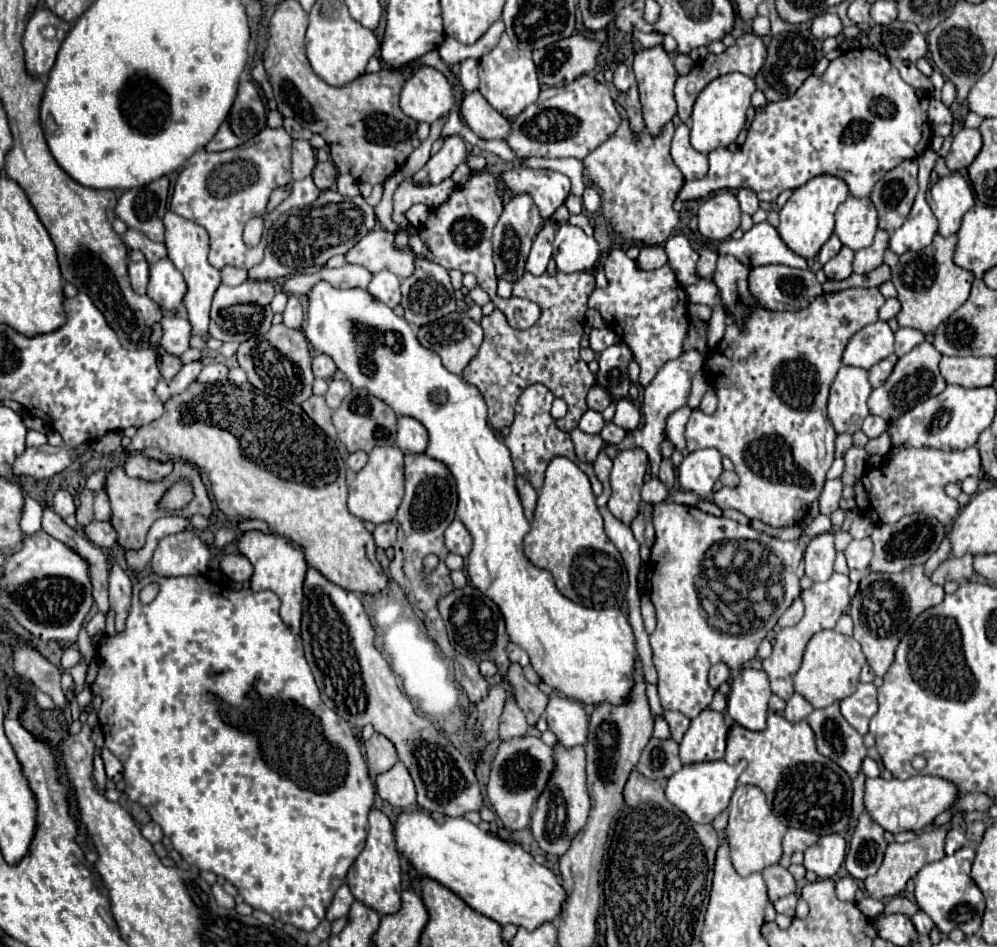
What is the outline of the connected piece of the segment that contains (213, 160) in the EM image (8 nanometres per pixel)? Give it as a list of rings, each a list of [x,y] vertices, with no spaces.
[[[265,126],[255,138],[247,140],[245,144],[233,150],[223,150],[223,152],[201,150],[187,160],[185,168],[181,170],[175,182],[175,192],[169,208],[179,216],[197,222],[209,232],[209,240],[211,240],[209,264],[213,268],[221,270],[225,266],[235,266],[235,268],[249,270],[251,266],[263,260],[265,238],[257,246],[249,248],[243,242],[243,226],[253,216],[263,216],[265,204],[273,188],[291,184],[291,194],[273,212],[273,218],[265,218],[265,234],[271,222],[281,214],[285,214],[289,208],[295,208],[295,206],[303,208],[317,200],[321,190],[315,186],[311,176],[297,182],[291,180],[291,142],[293,138],[287,134],[285,128]]]

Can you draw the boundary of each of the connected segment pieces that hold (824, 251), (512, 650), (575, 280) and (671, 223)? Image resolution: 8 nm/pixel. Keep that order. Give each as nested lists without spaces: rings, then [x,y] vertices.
[[[833,234],[833,236],[825,242],[825,246],[821,248],[821,252],[819,252],[819,262],[821,262],[821,264],[829,262],[829,260],[831,260],[839,250],[841,250],[841,246],[843,246],[843,244],[841,244],[841,240]]]
[[[513,642],[507,644],[507,654],[509,654],[509,660],[511,660],[511,662],[519,662],[521,666],[527,666],[527,664],[529,664],[527,652],[525,652],[523,648],[519,648],[517,644],[513,644]]]
[[[525,272],[519,280],[512,283],[512,295],[521,298],[531,298],[541,306],[541,318],[535,326],[531,326],[531,330],[511,330],[511,326],[507,326],[507,320],[503,318],[503,314],[499,310],[495,310],[491,316],[483,316],[481,318],[481,328],[485,330],[485,338],[483,344],[477,352],[477,356],[469,362],[467,372],[463,370],[463,380],[471,386],[475,386],[481,396],[485,398],[485,404],[489,408],[489,424],[495,430],[501,430],[503,426],[509,426],[513,422],[513,408],[517,398],[521,396],[521,392],[531,386],[531,384],[543,384],[547,386],[555,398],[563,398],[569,406],[567,414],[559,420],[555,420],[555,426],[563,432],[571,432],[573,428],[577,428],[581,416],[587,410],[587,390],[595,384],[595,374],[587,368],[587,362],[581,360],[579,356],[579,348],[581,348],[581,338],[583,338],[583,324],[585,324],[585,312],[587,312],[587,300],[591,296],[591,292],[595,290],[595,276],[591,272],[573,272],[573,274],[565,274],[565,272],[557,272],[557,276],[549,276],[547,272],[541,276],[533,276],[529,272]]]
[[[623,118],[613,136],[601,142],[583,160],[591,182],[601,188],[603,216],[607,218],[615,234],[625,240],[663,244],[679,222],[679,214],[673,210],[673,202],[685,178],[683,174],[679,174],[679,168],[669,154],[673,130],[675,126],[673,122],[669,122],[663,126],[659,136],[643,132],[641,138],[635,138],[629,132],[629,122]]]

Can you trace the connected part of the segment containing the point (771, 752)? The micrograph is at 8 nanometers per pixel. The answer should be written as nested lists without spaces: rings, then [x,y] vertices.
[[[769,712],[767,728],[761,732],[753,732],[753,730],[747,730],[739,724],[733,724],[729,730],[729,736],[727,736],[725,762],[737,764],[739,760],[749,762],[747,770],[739,776],[739,784],[759,786],[767,796],[769,808],[785,826],[815,830],[815,834],[819,834],[819,836],[845,832],[845,826],[849,822],[849,814],[851,814],[851,780],[833,760],[829,760],[817,752],[813,730],[805,720],[789,722],[781,714]]]

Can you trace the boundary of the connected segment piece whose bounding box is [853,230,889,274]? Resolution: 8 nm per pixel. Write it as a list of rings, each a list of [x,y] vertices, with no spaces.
[[[877,230],[875,242],[869,248],[863,248],[863,250],[855,252],[853,272],[869,274],[877,266],[881,266],[883,264],[883,252],[887,250],[887,240],[889,240],[889,234],[885,230]]]

